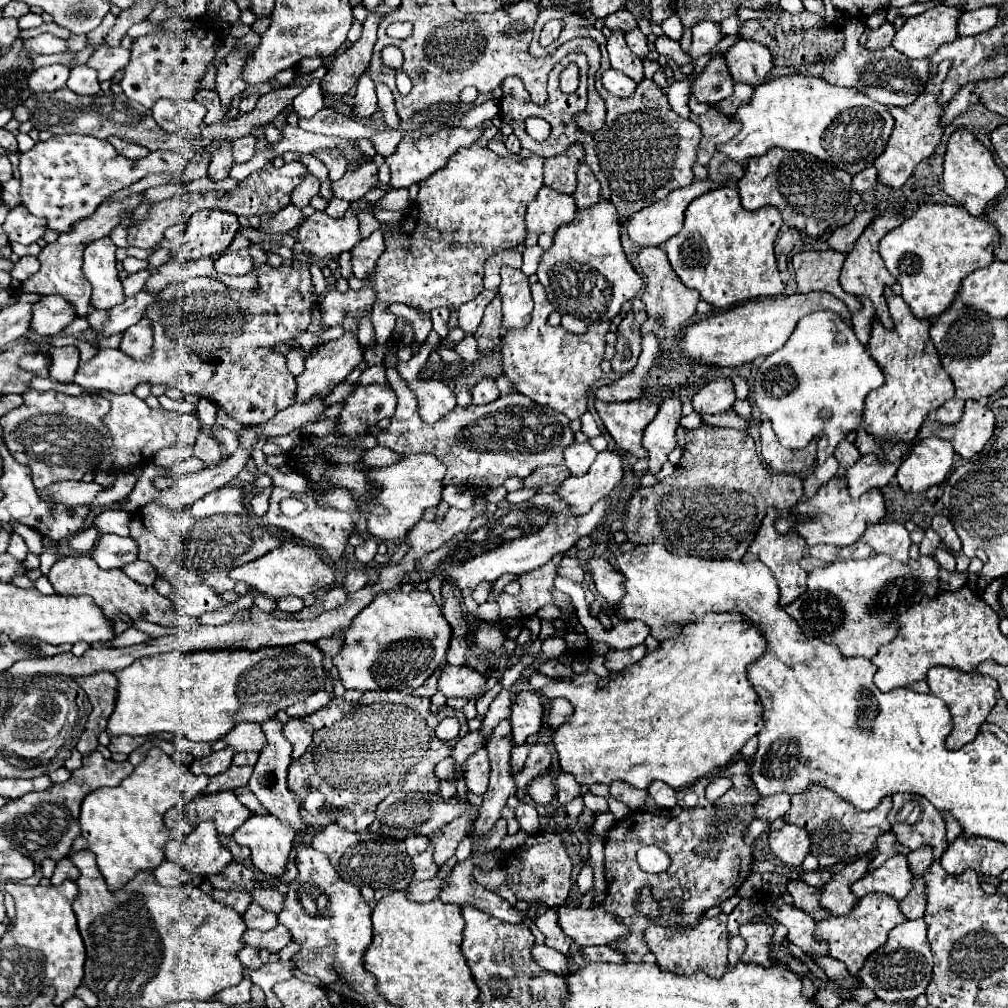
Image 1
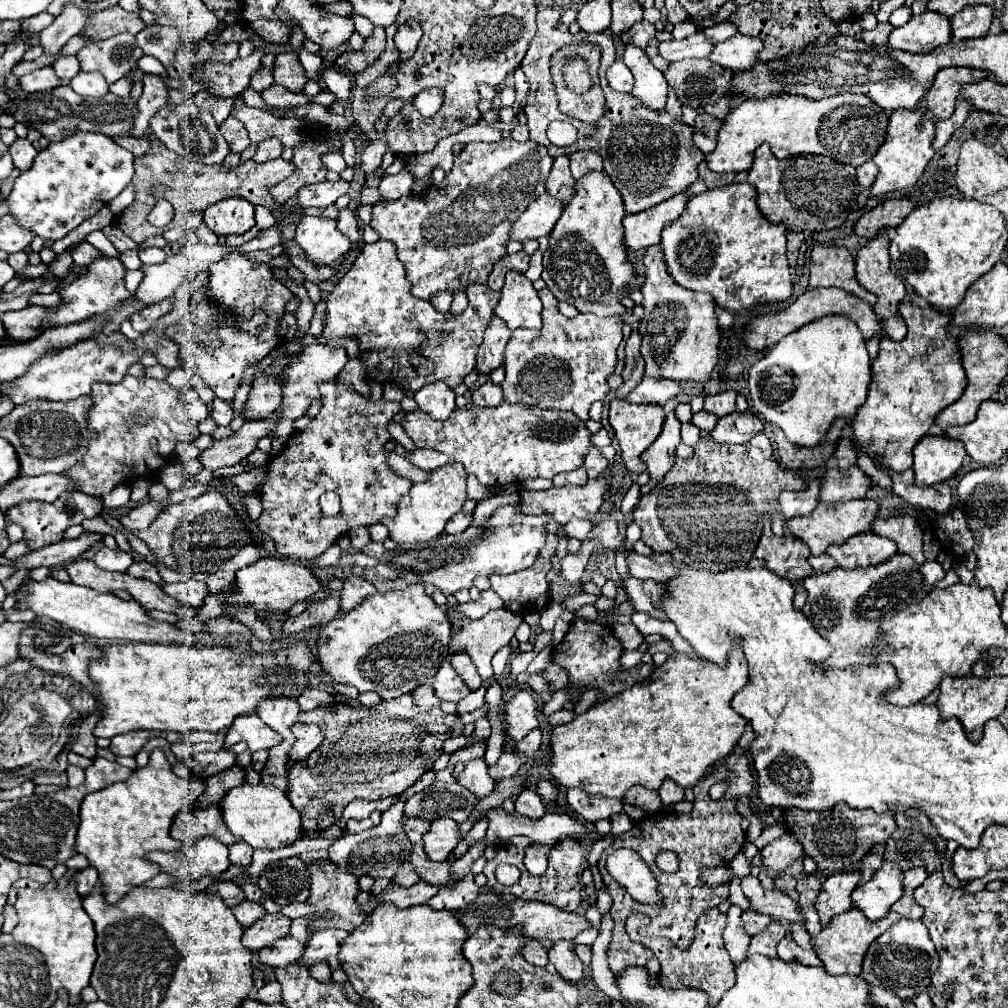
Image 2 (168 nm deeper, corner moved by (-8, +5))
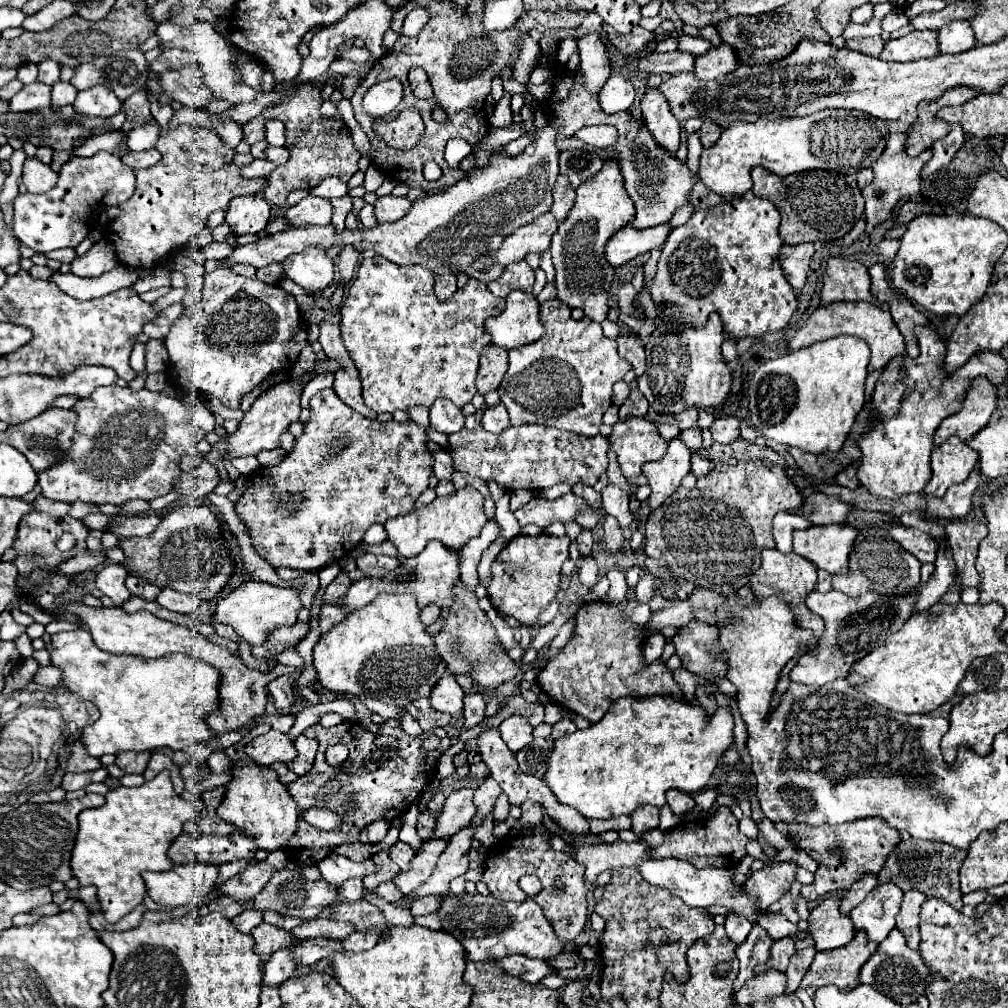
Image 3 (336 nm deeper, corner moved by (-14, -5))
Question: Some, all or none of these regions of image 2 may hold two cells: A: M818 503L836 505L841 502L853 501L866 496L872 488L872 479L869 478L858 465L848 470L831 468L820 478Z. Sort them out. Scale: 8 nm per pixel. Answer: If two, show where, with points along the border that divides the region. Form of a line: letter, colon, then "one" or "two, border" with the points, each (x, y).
A: one

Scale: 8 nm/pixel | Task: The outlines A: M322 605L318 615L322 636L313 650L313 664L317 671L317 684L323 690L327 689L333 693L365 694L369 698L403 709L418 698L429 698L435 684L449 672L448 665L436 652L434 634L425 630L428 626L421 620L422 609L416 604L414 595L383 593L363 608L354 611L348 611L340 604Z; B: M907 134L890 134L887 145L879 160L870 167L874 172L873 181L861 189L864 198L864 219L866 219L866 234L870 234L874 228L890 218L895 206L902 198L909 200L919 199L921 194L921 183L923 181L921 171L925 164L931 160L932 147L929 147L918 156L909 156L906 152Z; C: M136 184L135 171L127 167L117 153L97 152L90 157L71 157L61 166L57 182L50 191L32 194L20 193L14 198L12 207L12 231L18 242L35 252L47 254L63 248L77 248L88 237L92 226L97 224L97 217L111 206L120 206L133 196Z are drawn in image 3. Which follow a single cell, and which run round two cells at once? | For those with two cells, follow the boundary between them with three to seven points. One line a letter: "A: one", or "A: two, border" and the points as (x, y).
A: two, border (350, 611), (345, 619), (322, 633)
B: one
C: one

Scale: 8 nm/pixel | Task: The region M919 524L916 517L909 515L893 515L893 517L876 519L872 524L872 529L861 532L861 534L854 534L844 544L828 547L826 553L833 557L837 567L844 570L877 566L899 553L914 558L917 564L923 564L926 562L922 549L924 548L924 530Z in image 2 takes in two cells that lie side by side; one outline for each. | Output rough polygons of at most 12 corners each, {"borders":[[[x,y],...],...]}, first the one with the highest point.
{"borders":[[[909,515],[876,519],[875,534],[899,553],[926,562],[920,522]],[[870,529],[828,547],[837,567],[883,564],[896,542]]]}

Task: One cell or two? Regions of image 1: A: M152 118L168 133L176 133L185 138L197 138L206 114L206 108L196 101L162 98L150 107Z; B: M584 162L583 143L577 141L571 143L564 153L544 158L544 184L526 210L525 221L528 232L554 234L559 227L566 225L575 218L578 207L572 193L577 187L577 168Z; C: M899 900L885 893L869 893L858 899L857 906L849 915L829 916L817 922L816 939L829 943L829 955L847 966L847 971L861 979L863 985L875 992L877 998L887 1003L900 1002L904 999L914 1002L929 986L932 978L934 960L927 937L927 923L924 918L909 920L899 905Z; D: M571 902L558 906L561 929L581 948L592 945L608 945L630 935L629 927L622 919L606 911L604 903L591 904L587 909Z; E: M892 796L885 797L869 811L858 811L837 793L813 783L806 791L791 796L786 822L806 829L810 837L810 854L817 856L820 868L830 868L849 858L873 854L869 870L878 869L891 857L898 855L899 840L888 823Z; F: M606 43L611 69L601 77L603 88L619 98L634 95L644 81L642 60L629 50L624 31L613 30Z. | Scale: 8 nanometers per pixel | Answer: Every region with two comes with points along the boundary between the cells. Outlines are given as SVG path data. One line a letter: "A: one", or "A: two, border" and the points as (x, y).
A: one
B: two, border (544, 184), (561, 192), (571, 194)
C: two, border (907, 919), (897, 924), (888, 933), (886, 940), (864, 961), (857, 973), (858, 975)
D: one
E: two, border (890, 830), (886, 830), (875, 841), (874, 853)
F: two, border (611, 68), (620, 70), (632, 78), (638, 85)

